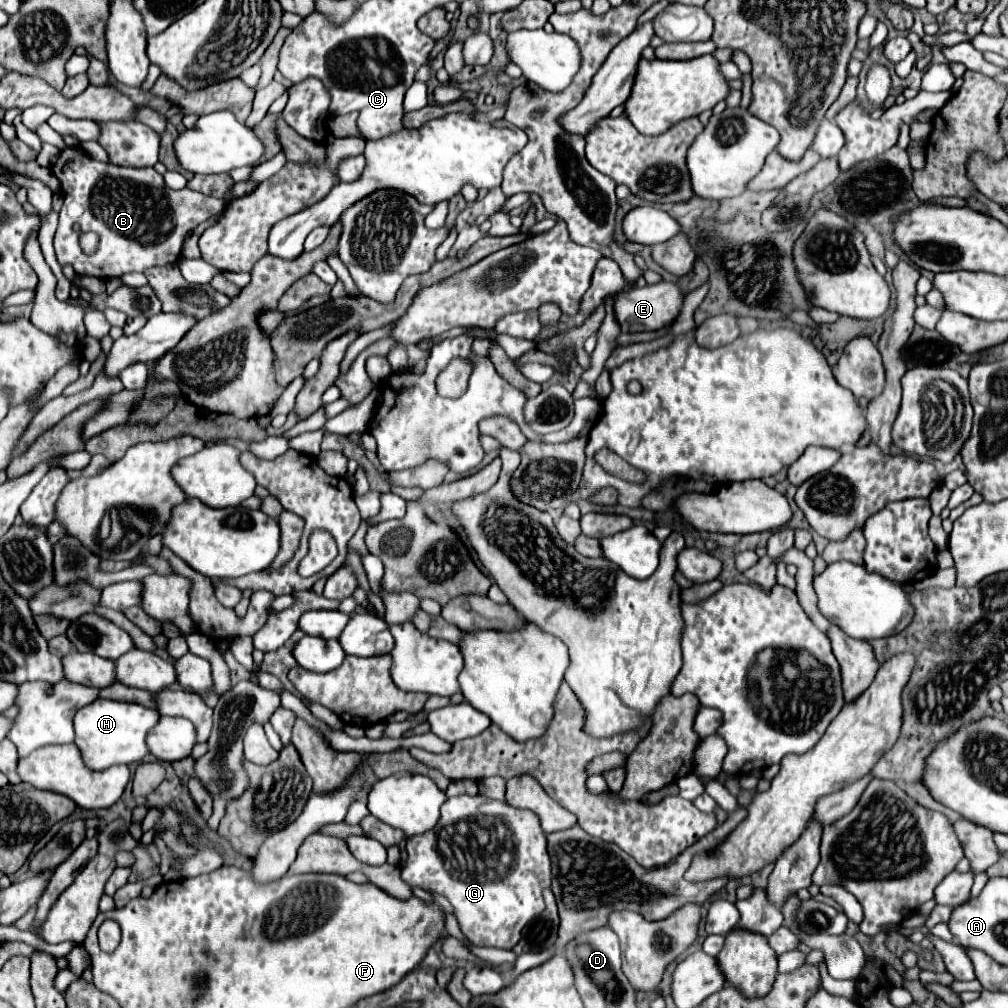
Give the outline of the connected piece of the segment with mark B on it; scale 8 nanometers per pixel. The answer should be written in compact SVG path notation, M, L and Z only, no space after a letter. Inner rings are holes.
M80 146L64 148L54 162L52 172L60 180L64 196L60 224L54 236L56 258L62 266L72 264L76 274L96 276L100 280L116 278L126 272L142 272L148 266L174 264L180 258L186 232L194 230L200 222L226 206L224 200L190 188L168 188L162 174L154 168L102 164ZM74 224L78 224L82 232L96 232L100 236L94 256L86 256L80 250Z

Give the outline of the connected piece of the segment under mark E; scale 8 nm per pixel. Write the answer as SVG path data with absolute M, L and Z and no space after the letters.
M662 280L658 284L644 286L644 288L634 286L632 290L618 294L614 312L616 312L616 320L622 326L622 332L654 332L672 324L678 318L682 304L684 304L684 292L680 290L680 286L676 282Z

